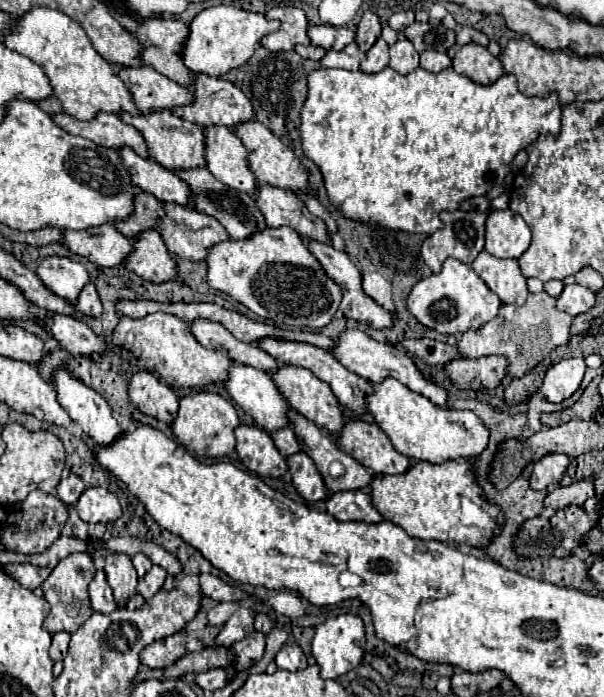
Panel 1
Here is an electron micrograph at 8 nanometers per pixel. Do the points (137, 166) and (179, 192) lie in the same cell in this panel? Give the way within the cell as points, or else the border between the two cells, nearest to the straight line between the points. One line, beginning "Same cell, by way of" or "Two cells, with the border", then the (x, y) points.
Same cell, by way of (158, 176)

